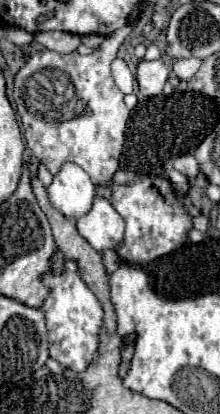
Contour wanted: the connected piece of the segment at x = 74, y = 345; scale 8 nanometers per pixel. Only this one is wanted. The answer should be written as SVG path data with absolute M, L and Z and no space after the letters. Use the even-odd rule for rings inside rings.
M66 261L64 275L46 275L44 285L50 289L42 311L46 315L48 325L48 341L50 341L50 357L60 361L66 369L82 371L92 357L96 357L98 349L98 329L102 323L102 309L96 301L94 293L80 281L78 267L72 261Z

